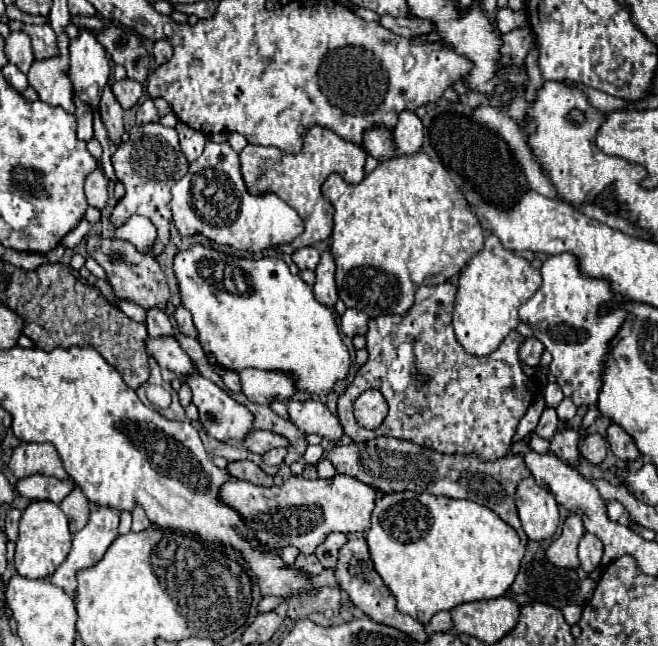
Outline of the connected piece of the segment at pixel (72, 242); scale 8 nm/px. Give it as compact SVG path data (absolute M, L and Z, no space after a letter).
M82 219L81 222L79 222L79 226L75 228L75 230L71 230L65 238L63 238L63 242L61 242L61 246L63 248L75 248L83 238L85 238L85 234L89 232L89 222L87 220Z

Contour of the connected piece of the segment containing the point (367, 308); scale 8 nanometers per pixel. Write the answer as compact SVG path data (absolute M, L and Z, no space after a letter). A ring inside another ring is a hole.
M425 152L387 158L359 184L349 184L339 174L331 174L323 184L323 194L335 206L331 252L337 264L335 278L339 298L345 306L359 308L371 318L389 312L405 314L421 284L437 286L447 282L483 248L485 238L477 214L471 210L463 192L453 184L449 172Z

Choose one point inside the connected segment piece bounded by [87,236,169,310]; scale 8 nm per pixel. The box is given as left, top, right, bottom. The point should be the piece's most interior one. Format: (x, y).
(134, 276)

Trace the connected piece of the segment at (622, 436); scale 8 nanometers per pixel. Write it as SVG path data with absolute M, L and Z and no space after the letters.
M613 422L607 428L607 436L605 438L607 438L607 442L609 442L609 446L611 446L611 450L613 450L613 454L617 458L621 458L621 460L635 460L635 458L639 458L639 450L637 450L633 438L619 424Z

